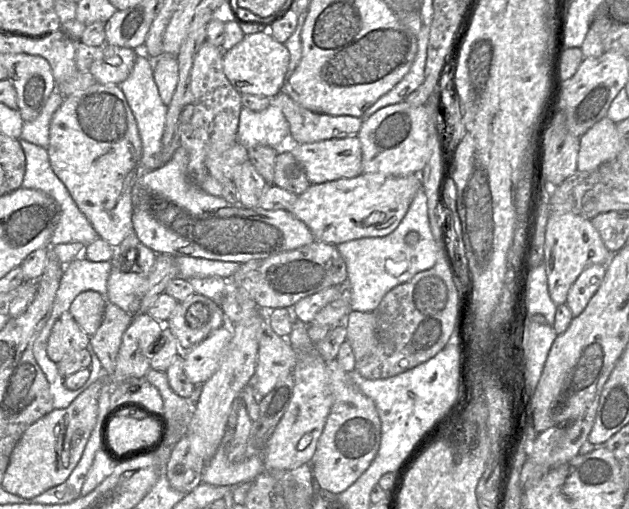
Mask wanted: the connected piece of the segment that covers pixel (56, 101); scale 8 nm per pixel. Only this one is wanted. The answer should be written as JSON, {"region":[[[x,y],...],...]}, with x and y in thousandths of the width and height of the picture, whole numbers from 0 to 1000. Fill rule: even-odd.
{"region":[[[87,175],[78,189],[62,228],[48,240],[38,240],[33,273],[73,291],[78,283],[78,251],[83,230],[99,204],[100,189]]]}

